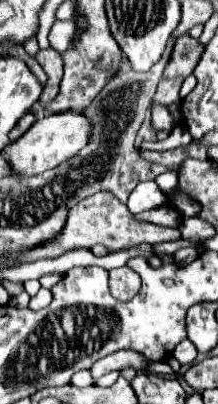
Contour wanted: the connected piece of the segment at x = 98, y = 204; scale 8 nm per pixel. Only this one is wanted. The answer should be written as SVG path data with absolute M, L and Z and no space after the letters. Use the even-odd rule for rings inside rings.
M99 192L99 194L93 194L91 198L85 198L83 202L79 202L79 206L71 208L63 234L59 238L55 238L55 242L47 242L47 246L39 246L39 250L31 250L31 254L27 254L27 258L23 258L23 262L35 262L39 258L55 258L67 250L91 248L93 244L105 244L107 248L117 252L121 248L131 248L131 246L137 246L143 242L157 244L157 242L179 240L179 238L181 238L179 230L151 226L147 222L135 222L133 214L127 210L125 204L111 198L111 194L107 194L107 192Z

